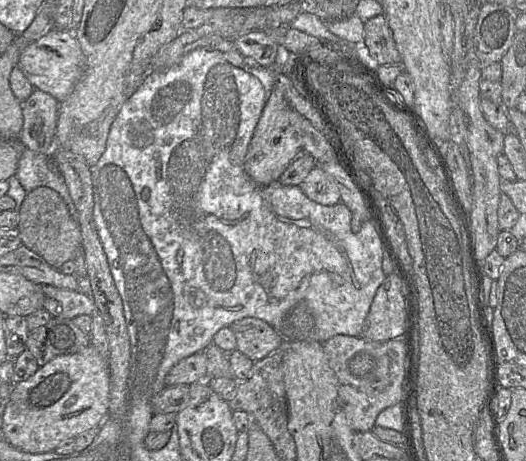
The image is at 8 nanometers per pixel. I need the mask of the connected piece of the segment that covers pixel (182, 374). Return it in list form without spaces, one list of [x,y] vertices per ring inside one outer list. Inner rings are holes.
[[[204,352],[192,354],[171,368],[165,377],[167,386],[179,384],[191,385],[198,381],[208,383],[207,357]]]

